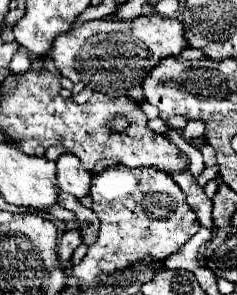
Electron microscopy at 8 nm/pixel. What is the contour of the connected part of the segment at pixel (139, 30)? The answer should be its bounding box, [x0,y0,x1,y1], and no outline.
[54,16,186,96]

